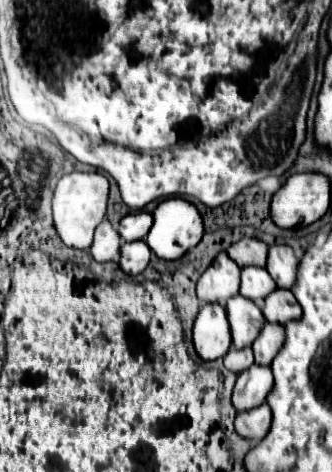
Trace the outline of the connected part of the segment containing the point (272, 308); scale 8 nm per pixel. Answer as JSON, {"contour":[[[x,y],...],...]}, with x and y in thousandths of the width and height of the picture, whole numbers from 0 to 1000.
{"contour":[[[834,610],[798,631],[798,653],[792,669],[804,682],[822,686],[864,686],[870,678],[901,678],[907,674],[907,648],[895,644],[889,627],[870,614]]]}

